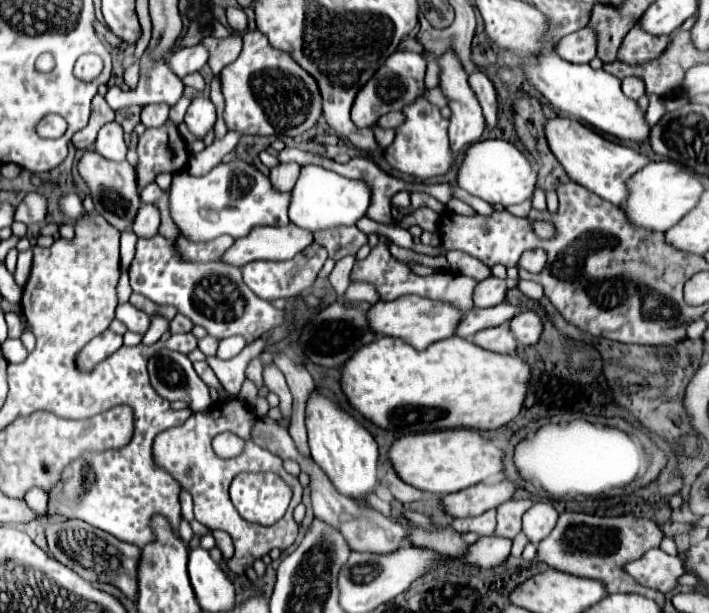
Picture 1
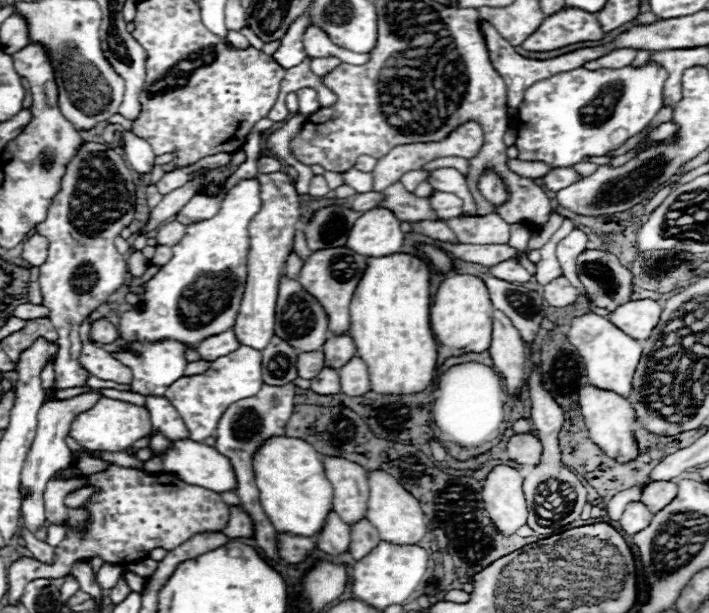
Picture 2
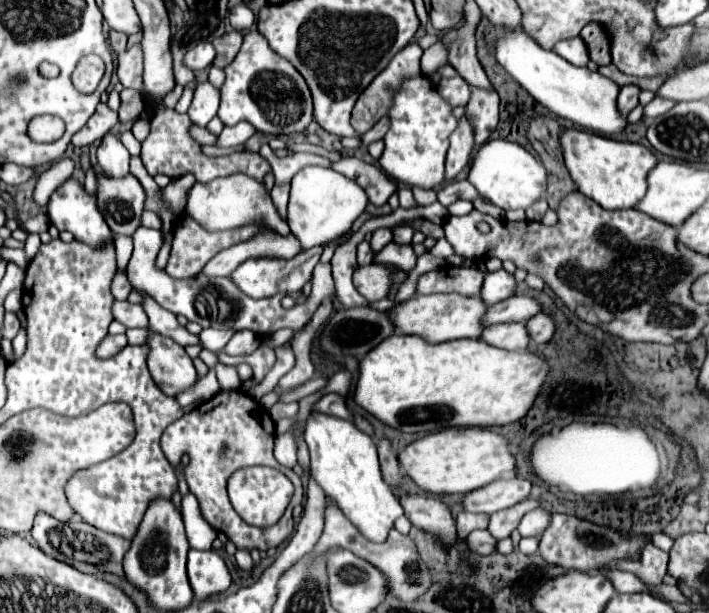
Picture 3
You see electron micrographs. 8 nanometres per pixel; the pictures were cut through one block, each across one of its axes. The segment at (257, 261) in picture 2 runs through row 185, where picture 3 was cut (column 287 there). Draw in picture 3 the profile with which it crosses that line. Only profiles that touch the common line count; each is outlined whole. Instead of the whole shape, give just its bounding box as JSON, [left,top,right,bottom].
[230,246,322,298]

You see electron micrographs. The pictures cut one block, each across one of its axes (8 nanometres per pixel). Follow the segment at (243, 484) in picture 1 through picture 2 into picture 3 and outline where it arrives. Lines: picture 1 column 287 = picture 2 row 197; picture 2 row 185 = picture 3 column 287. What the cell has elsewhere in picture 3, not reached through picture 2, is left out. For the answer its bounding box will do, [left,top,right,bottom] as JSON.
[227,466,294,526]

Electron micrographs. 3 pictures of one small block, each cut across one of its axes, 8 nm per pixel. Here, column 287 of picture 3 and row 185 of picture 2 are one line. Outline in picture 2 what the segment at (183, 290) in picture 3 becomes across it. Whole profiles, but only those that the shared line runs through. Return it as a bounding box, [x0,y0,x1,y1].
[310,176,330,198]

